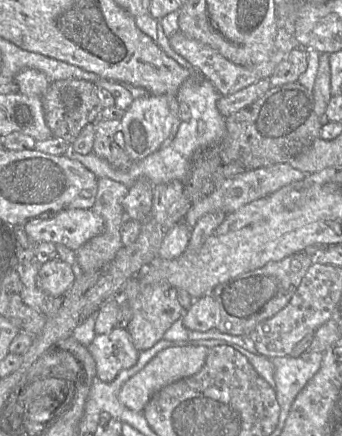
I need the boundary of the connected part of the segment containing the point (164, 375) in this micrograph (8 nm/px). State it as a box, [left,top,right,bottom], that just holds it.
[119,346,209,412]

